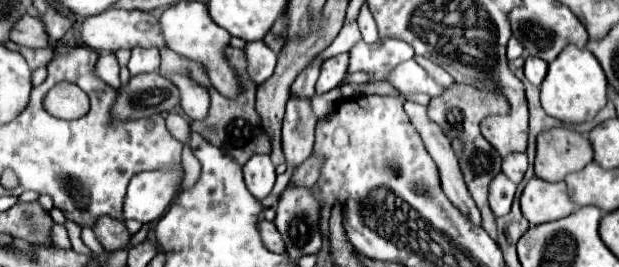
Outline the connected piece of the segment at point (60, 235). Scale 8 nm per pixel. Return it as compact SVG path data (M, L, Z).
M53 224L51 226L51 240L57 242L61 248L69 248L71 246L69 244L69 238L67 238L67 230L61 224Z

